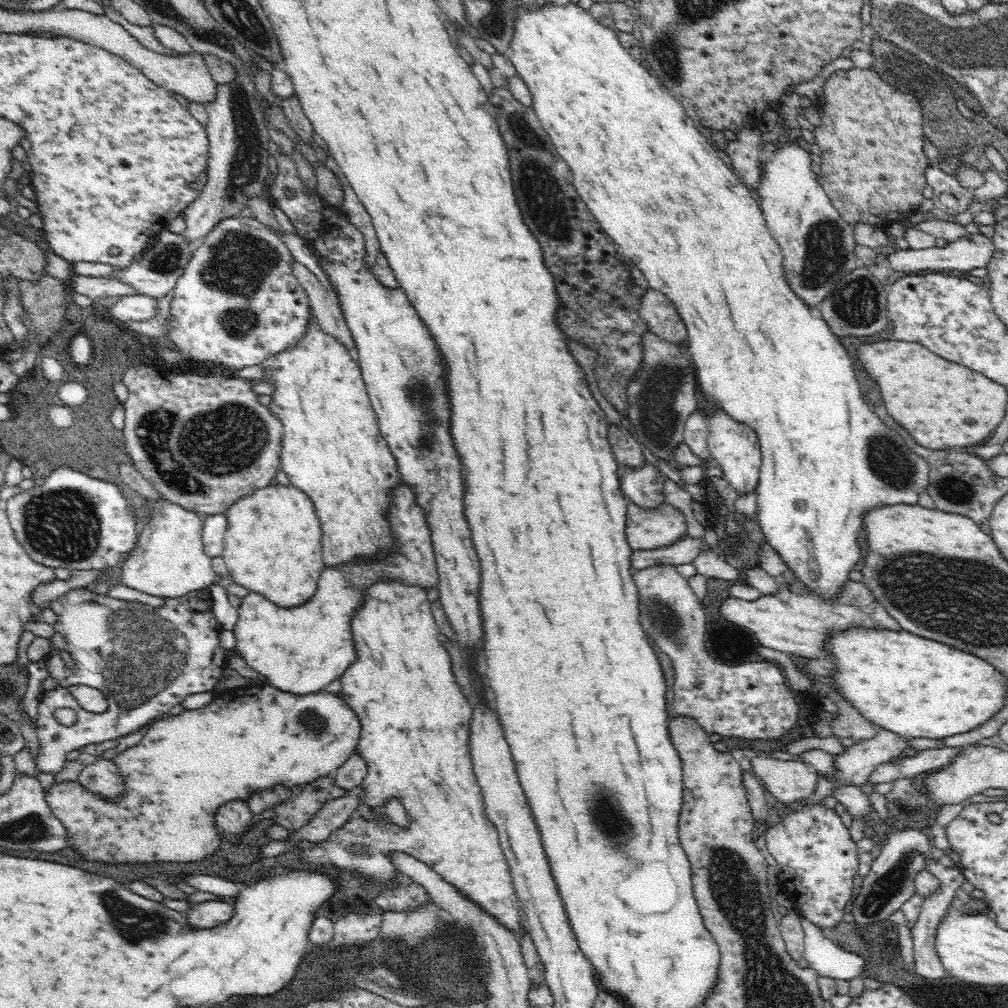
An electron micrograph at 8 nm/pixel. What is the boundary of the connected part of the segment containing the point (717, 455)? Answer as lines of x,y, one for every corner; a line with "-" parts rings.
714,410
707,414
708,420
708,451
715,464
722,470
722,478
740,495
746,495
758,484
758,473
761,467
762,453
758,447
758,437
754,430
736,423
723,410

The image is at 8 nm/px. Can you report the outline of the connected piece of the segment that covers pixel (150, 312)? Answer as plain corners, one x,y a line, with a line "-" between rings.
142,293
122,295
118,301
107,310
107,317
124,326
130,320
148,320
154,317
158,310
158,299

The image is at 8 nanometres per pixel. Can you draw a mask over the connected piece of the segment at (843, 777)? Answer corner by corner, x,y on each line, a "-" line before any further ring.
874,726
875,733
873,737
858,739
850,747
846,747
842,754
835,755
836,774
832,778
819,776
817,780
816,799
818,804
823,804
823,799
830,795
835,796
835,790
840,785
856,785
862,787
868,784
868,777
879,764
896,761
903,756
903,750
908,747
908,739
904,738
888,729

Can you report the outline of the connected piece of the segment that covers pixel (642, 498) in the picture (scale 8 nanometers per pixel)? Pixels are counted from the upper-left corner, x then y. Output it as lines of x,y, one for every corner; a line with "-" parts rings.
646,463
640,468
630,468
628,466
618,466
618,478
620,480
621,492
628,496
632,502
644,509
655,509
647,506
647,488
644,483
653,483
657,477
656,468

